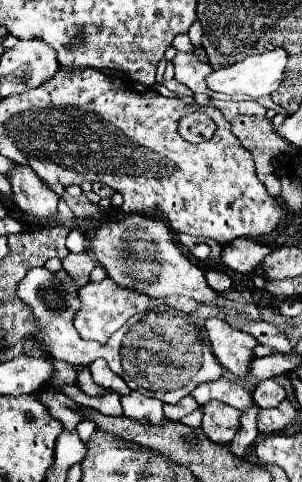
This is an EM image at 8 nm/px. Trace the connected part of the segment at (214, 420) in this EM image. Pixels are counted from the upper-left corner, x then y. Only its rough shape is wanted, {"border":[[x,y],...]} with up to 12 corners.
{"border":[[212,400],[202,406],[202,430],[226,446],[240,428],[240,410]]}

